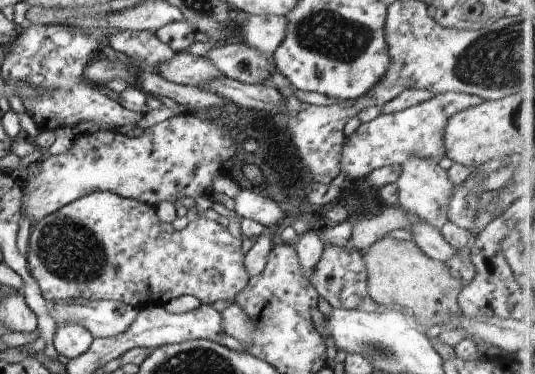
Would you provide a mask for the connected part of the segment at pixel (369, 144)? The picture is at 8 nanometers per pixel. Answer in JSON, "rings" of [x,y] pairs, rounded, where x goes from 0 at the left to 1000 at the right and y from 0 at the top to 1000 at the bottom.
{"rings":[[[828,249],[750,299],[708,307],[688,329],[675,329],[669,348],[643,374],[636,449],[647,465],[649,492],[682,481],[692,460],[707,449],[735,441],[750,447],[776,420],[819,439],[834,417],[830,348],[839,316],[903,270],[888,254]]]}

